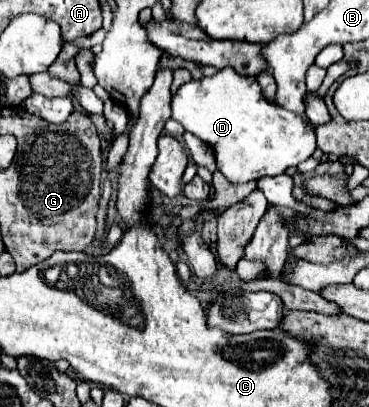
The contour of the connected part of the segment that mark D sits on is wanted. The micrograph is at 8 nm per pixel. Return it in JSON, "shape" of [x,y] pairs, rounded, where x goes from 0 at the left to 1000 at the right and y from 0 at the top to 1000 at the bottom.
{"shape":[[[602,170],[580,189],[553,189],[547,199],[509,199],[493,209],[466,243],[466,292],[488,297],[509,327],[531,332],[580,366],[585,405],[623,450],[672,450],[683,440],[759,430],[780,410],[813,405],[856,371],[856,312],[818,283],[715,248],[694,194],[645,184],[634,170]]]}

